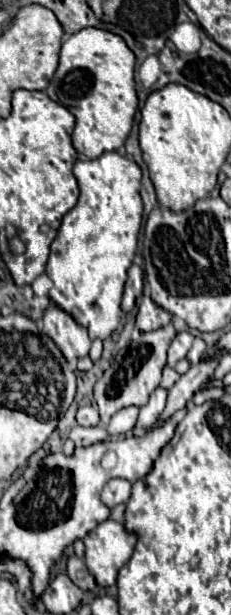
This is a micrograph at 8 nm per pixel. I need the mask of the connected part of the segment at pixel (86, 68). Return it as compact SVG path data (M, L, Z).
M83 28L63 42L59 66L45 92L75 116L77 122L71 138L77 152L87 158L99 158L123 146L137 112L133 72L135 54L119 34L101 28Z

